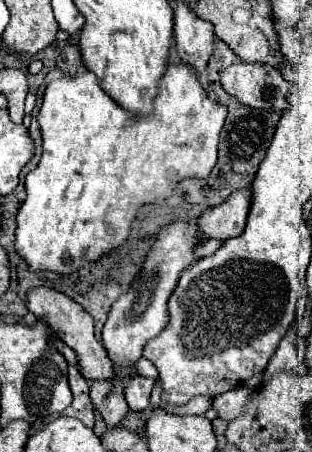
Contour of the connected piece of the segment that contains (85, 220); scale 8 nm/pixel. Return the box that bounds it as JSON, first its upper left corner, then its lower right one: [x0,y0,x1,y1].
[16,61,226,273]

